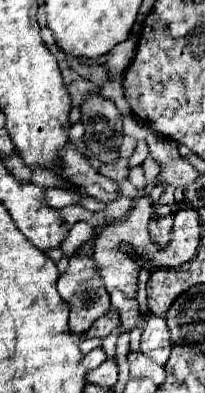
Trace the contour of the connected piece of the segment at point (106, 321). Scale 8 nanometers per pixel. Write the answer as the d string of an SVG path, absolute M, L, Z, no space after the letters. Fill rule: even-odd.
M111 309L109 313L105 313L103 317L99 317L99 319L91 325L91 329L87 331L87 335L89 335L89 337L105 337L105 335L109 335L111 329L117 327L117 325L121 325L119 313L117 313L117 309Z

